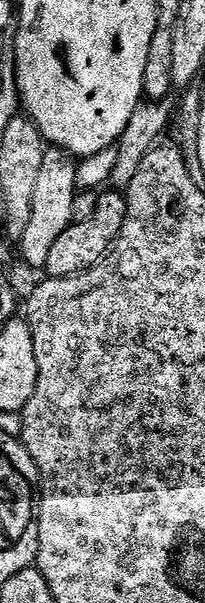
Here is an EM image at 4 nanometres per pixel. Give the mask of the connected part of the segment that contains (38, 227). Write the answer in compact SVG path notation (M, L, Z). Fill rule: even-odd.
M55 148L45 149L42 156L42 168L38 168L38 177L34 187L34 205L30 212L30 224L26 224L26 232L22 232L22 236L18 240L18 254L24 257L24 262L28 266L33 266L38 272L44 270L46 260L50 257L50 248L54 248L54 244L58 240L58 236L62 236L62 232L66 232L66 228L72 225L72 213L74 212L74 196L78 193L76 185L76 168L77 163L72 155L65 150L57 150Z

